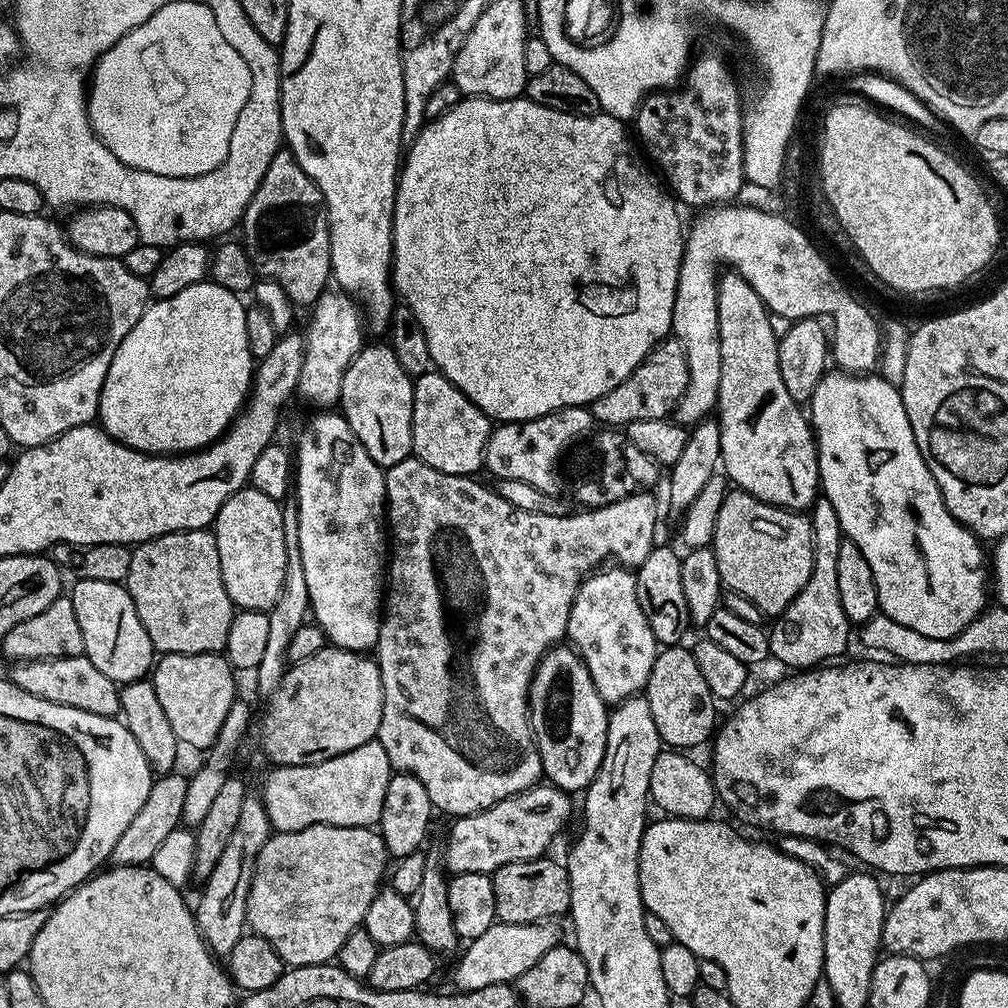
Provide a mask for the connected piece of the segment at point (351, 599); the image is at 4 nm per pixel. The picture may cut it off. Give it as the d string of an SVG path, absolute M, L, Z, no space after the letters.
M320 410L304 424L304 429L300 432L300 437L296 440L296 452L294 448L294 464L298 469L298 488L300 484L300 496L298 500L303 505L302 512L308 516L316 525L312 528L312 544L301 543L302 550L302 570L306 570L306 590L310 590L310 612L315 623L324 629L324 635L329 645L345 648L351 652L371 653L378 642L380 633L380 622L382 619L382 601L386 596L386 497L384 494L384 474L385 469L379 468L366 454L362 442L356 440L354 430L345 422L343 415L336 410Z

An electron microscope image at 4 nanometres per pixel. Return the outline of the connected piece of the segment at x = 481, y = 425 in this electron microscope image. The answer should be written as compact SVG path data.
M438 371L415 377L412 393L412 456L451 476L472 476L484 468L484 447L493 421L454 382Z

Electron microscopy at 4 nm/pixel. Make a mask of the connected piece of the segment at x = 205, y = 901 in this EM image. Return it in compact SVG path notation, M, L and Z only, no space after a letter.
M249 794L246 802L242 802L242 811L238 822L234 825L234 830L230 834L229 840L226 841L226 850L222 850L222 855L218 857L218 866L214 866L210 878L203 881L201 888L204 889L200 892L200 901L194 904L194 915L200 936L204 939L204 943L207 944L208 951L217 958L227 958L230 950L234 950L234 945L238 943L238 938L246 935L246 925L248 923L246 902L248 901L250 886L254 878L256 859L262 850L262 846L266 846L268 837L273 835L273 832L272 823L264 809L263 795Z

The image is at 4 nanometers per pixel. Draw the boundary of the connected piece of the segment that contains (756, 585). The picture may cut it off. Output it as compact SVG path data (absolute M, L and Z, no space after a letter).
M732 490L724 497L710 547L716 553L721 585L729 592L742 594L742 598L750 598L750 602L754 602L768 618L779 612L787 613L796 601L796 595L812 577L811 519L803 511L767 504L748 492Z

